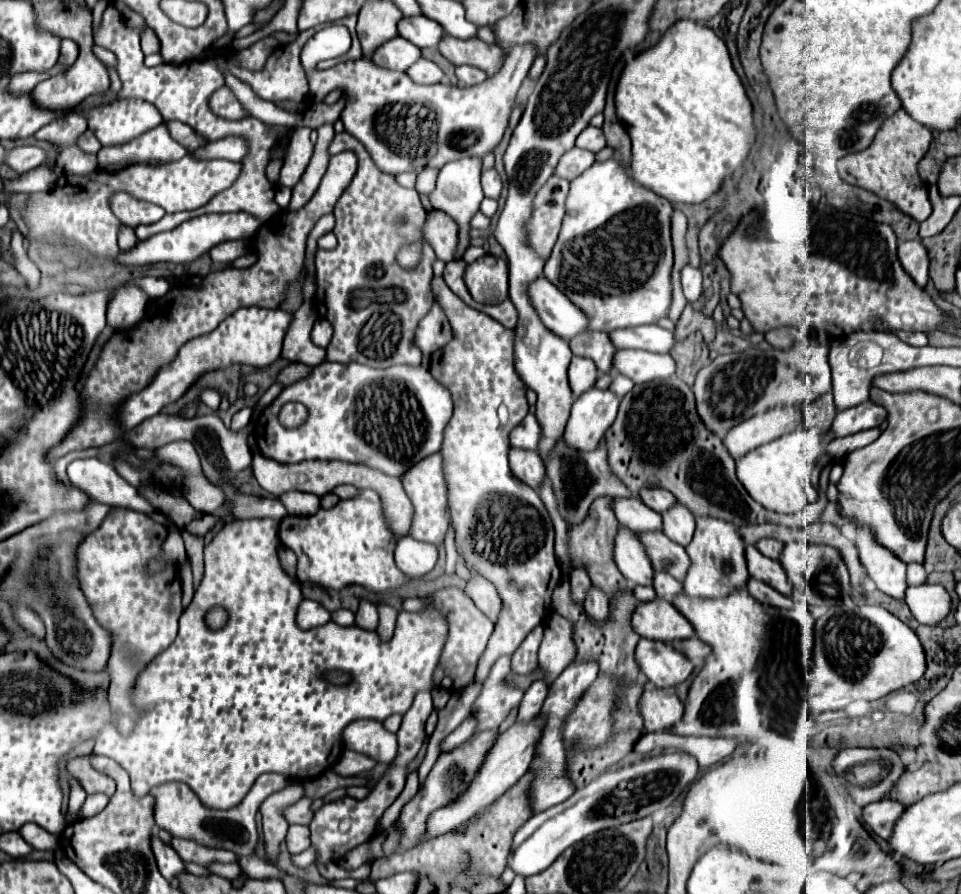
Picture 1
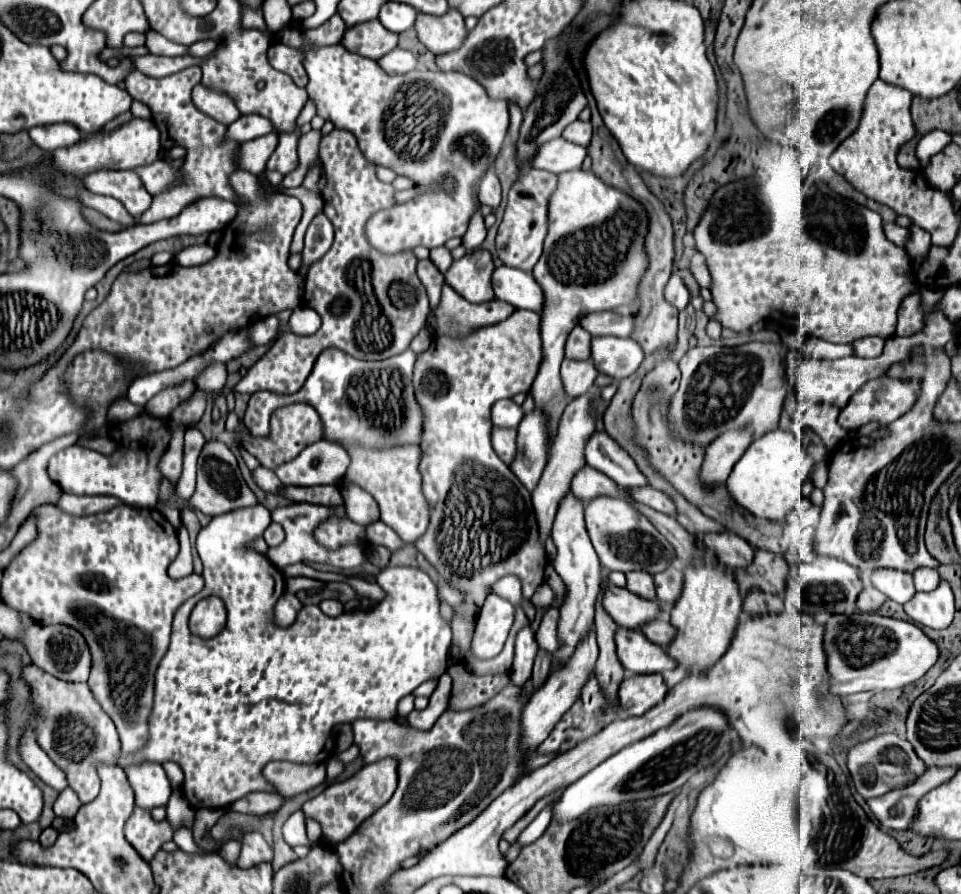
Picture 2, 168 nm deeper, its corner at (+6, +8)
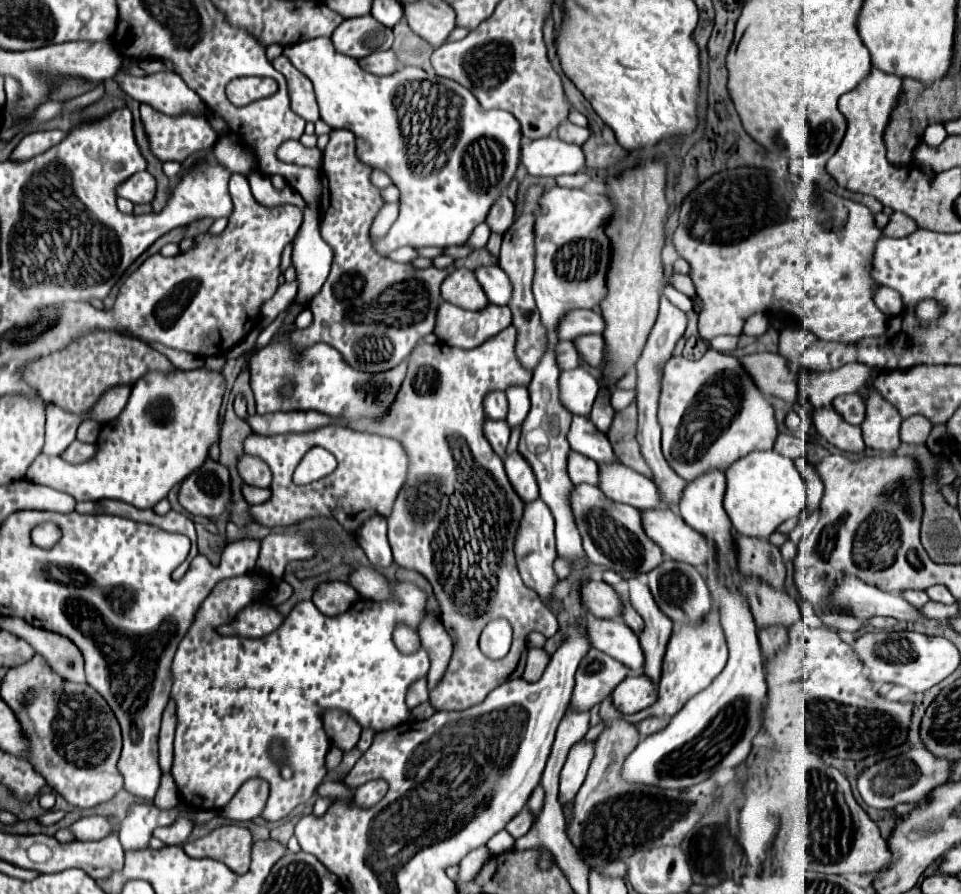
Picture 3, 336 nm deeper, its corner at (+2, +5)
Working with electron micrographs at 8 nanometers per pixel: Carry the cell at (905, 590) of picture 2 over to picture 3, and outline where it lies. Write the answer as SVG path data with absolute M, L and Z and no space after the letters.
M900 591L900 597L906 599L912 607L922 607L928 601L928 595L924 591Z

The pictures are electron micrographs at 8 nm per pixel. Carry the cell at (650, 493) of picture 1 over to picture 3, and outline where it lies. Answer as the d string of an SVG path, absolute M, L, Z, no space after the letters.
M574 417L574 423L570 427L570 447L572 451L586 455L588 459L596 461L598 465L614 465L618 463L618 457L604 433L600 433L588 417Z

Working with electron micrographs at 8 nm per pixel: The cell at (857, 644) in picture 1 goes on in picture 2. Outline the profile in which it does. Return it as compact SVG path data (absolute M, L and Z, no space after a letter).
M838 614L830 616L824 634L824 648L828 654L828 676L830 676L830 692L838 696L848 696L866 690L892 690L908 686L920 680L940 658L938 646L916 626L896 618L884 618L876 614Z

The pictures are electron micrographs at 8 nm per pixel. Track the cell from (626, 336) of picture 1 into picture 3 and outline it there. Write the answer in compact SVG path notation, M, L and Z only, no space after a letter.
M570 311L566 319L562 319L562 339L576 339L580 335L604 333L606 323L596 311Z

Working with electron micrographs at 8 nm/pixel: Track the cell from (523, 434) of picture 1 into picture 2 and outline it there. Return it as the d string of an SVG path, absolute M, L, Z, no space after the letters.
M498 400L492 408L492 424L502 428L516 428L522 420L522 408L512 400Z

